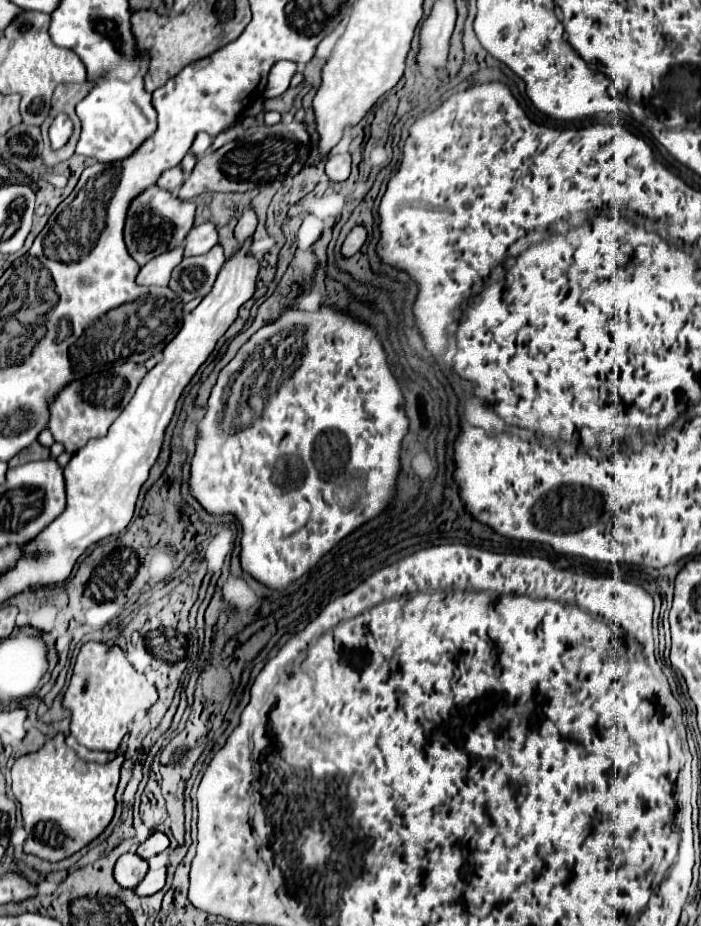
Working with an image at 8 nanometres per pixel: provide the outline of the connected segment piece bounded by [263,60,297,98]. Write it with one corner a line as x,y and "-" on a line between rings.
277,62
271,72
269,72
269,82
267,82
267,88
263,92
265,98
275,98
279,94
283,94
287,88
289,88
289,82
291,82
291,76
295,74
297,66
295,62

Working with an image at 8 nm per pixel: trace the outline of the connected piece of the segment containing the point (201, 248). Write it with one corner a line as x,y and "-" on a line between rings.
211,222
195,226
187,238
185,238
185,254
183,256
197,256
209,252
215,244
219,242
217,238
217,228

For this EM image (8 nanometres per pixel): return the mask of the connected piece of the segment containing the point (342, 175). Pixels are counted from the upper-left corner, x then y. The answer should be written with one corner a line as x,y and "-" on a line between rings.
333,154
329,156
327,164
325,164
325,174
329,176
331,182
343,182
349,178
351,172
351,156
345,154

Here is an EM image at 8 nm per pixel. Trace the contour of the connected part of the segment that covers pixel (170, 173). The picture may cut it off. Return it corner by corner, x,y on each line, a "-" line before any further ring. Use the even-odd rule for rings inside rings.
171,168
171,170
165,170
161,174
161,178
157,180
157,186
163,188
163,190
167,190
167,192
175,192
181,186
181,182
183,182
181,168

